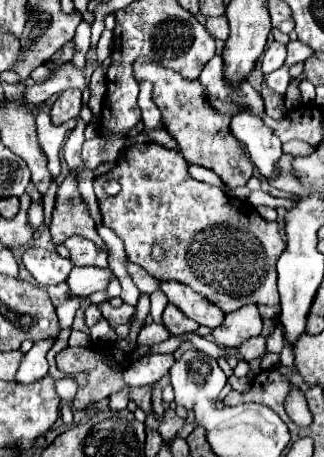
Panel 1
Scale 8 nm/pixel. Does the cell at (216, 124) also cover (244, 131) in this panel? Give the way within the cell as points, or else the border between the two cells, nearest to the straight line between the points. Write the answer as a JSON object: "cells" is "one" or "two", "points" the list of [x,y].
{"cells":"two","points":[[231,117],[229,125],[231,135],[243,143],[247,155],[249,155],[250,160],[255,166],[256,174]]}

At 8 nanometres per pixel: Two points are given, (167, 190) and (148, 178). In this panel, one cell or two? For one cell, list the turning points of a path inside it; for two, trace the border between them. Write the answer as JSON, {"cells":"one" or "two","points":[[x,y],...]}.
{"cells":"one","points":[[155,184]]}

